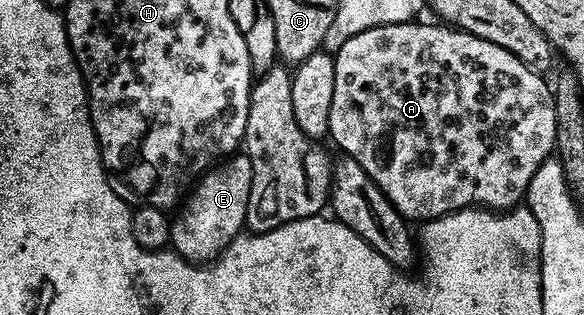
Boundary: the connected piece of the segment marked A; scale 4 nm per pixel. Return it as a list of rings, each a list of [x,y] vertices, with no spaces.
[[[380,24],[347,38],[343,46],[335,49],[333,56],[335,94],[331,97],[329,136],[342,148],[340,151],[344,155],[359,162],[359,166],[367,170],[379,190],[393,203],[393,209],[409,222],[437,222],[452,213],[472,209],[472,204],[486,204],[489,208],[513,208],[517,203],[520,205],[525,199],[525,191],[535,170],[539,170],[539,166],[543,166],[543,162],[554,155],[557,147],[553,88],[545,85],[546,77],[523,66],[523,62],[519,62],[519,58],[511,54],[511,50],[503,50],[503,46],[495,46],[495,42],[487,42],[453,26],[437,24]]]

